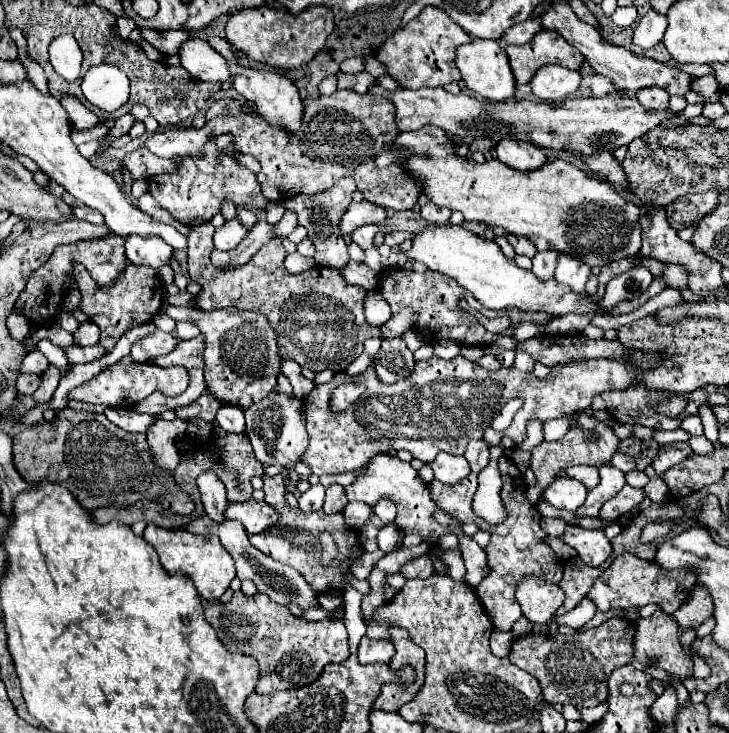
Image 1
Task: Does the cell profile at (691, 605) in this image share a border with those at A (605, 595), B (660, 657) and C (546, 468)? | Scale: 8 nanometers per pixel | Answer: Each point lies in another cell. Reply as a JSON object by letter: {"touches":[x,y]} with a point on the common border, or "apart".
{"A":{"touches":[685,601]},"B":{"touches":[676,623]},"C":"apart"}

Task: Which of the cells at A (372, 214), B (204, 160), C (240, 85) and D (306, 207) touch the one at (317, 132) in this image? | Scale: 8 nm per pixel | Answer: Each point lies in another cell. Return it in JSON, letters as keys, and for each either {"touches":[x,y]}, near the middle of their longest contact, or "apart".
{"A":{"touches":[374,204]},"B":{"touches":[197,155]},"C":{"touches":[283,127]},"D":{"touches":[326,188]}}

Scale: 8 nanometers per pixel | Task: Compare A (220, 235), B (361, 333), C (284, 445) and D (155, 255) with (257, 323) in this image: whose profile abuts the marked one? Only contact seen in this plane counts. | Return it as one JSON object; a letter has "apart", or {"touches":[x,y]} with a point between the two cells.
{"A":"apart","B":{"touches":[269,322]},"C":{"touches":[260,400]},"D":"apart"}

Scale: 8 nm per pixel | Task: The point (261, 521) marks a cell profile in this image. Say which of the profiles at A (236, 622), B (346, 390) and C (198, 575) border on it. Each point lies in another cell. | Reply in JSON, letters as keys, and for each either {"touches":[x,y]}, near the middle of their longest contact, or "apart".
{"A":"apart","B":"apart","C":"apart"}

